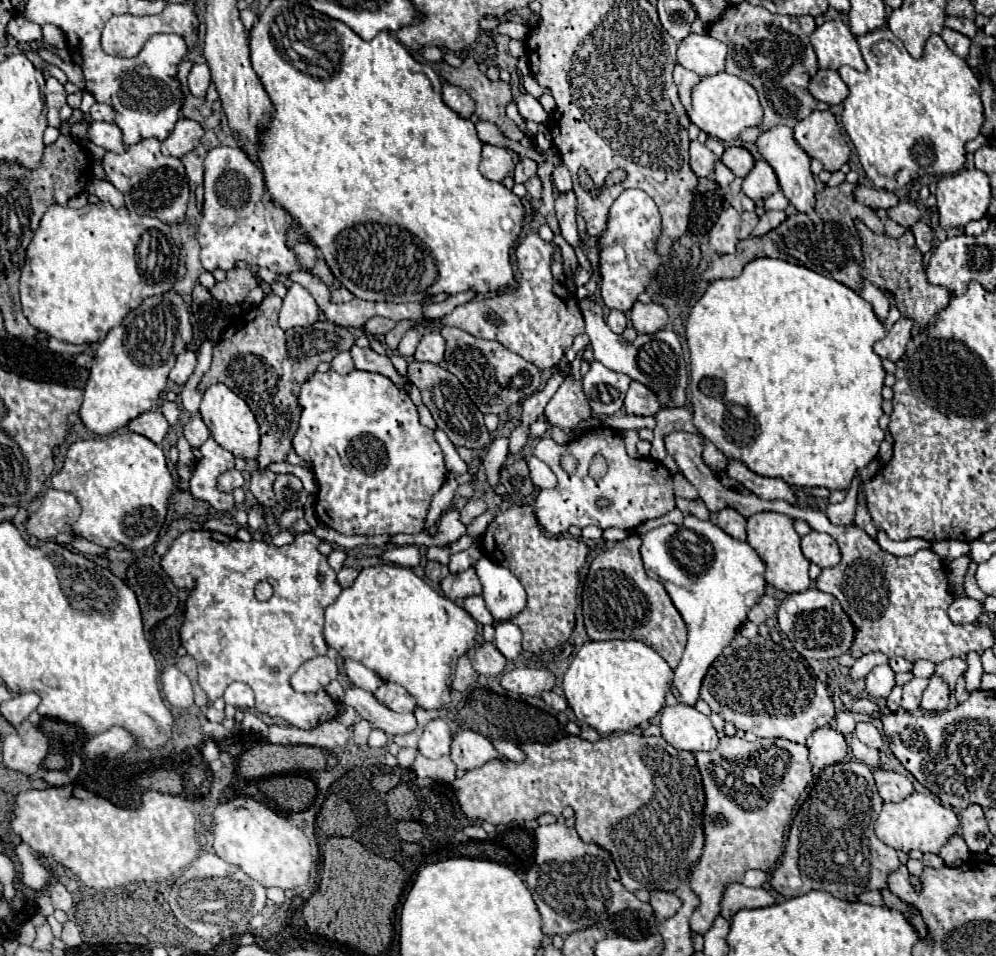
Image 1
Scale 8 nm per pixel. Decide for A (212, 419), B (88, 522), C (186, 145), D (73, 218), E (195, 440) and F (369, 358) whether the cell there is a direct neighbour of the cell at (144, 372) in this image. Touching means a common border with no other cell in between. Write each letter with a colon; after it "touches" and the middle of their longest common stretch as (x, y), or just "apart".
A: apart
B: touches (110, 433)
C: apart
D: touches (130, 311)
E: apart
F: apart

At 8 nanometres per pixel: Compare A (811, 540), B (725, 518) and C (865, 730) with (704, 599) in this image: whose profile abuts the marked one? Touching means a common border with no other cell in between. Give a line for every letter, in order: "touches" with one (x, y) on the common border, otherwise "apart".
A: apart
B: touches (728, 533)
C: apart

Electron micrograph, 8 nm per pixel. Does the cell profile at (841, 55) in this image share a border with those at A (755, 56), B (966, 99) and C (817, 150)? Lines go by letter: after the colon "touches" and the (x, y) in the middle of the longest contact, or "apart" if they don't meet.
A: touches (813, 48)
B: touches (863, 59)
C: apart

